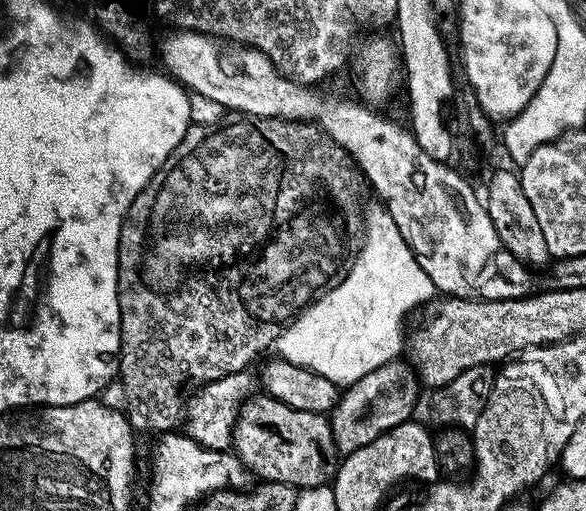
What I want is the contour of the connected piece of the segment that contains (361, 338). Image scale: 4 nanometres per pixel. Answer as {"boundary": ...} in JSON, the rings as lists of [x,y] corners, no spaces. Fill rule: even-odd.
{"boundary":[[[374,203],[367,208],[364,219],[369,223],[369,244],[366,245],[365,256],[358,261],[357,268],[350,274],[350,279],[340,283],[334,290],[328,291],[323,297],[306,309],[287,326],[276,342],[281,360],[291,361],[293,365],[302,365],[306,369],[324,375],[324,379],[332,379],[339,387],[345,387],[364,379],[368,371],[376,371],[376,367],[393,361],[404,349],[404,333],[402,337],[402,320],[417,305],[429,302],[436,290],[432,279],[416,263],[408,243],[404,243],[404,235],[400,235],[400,227],[392,223],[392,215],[385,205]]]}

